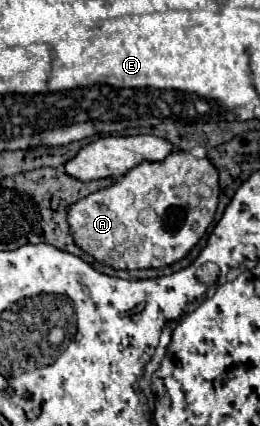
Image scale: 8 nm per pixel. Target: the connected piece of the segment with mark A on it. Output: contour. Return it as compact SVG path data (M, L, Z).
M174 152L162 162L142 162L110 188L70 206L68 222L76 244L118 270L164 268L182 260L206 234L218 206L218 172L208 158Z

